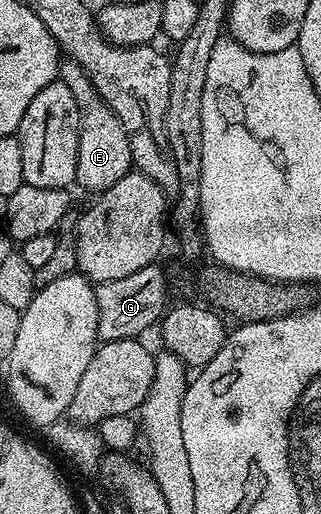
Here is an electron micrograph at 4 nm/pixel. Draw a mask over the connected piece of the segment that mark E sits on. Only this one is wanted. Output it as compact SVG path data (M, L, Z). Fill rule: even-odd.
M63 59L63 62L58 62L57 65L57 77L58 80L61 80L65 83L65 87L69 87L69 91L73 91L73 99L77 103L77 107L79 108L79 138L77 139L77 175L75 176L75 180L77 182L78 188L83 189L95 189L94 191L102 191L104 189L108 189L113 183L117 183L117 179L121 179L124 177L126 173L132 172L133 166L131 164L131 152L129 151L129 139L127 138L127 132L125 131L125 127L121 127L121 119L117 119L117 115L113 115L113 111L110 107L101 98L99 97L99 93L93 87L93 83L88 79L85 75L85 71L79 66L76 61L70 59Z

